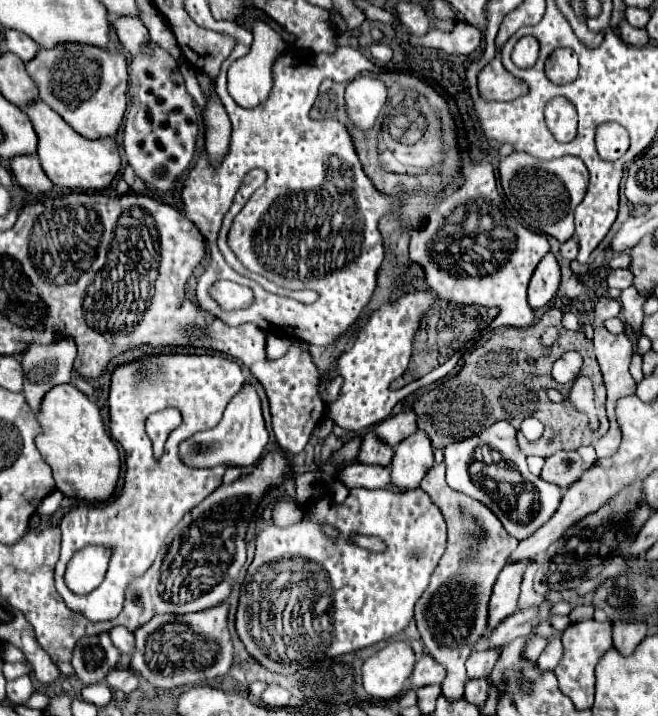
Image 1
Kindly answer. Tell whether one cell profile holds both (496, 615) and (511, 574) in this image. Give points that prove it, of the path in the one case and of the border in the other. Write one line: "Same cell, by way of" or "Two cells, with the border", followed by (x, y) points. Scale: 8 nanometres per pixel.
Same cell, by way of (497, 614)

